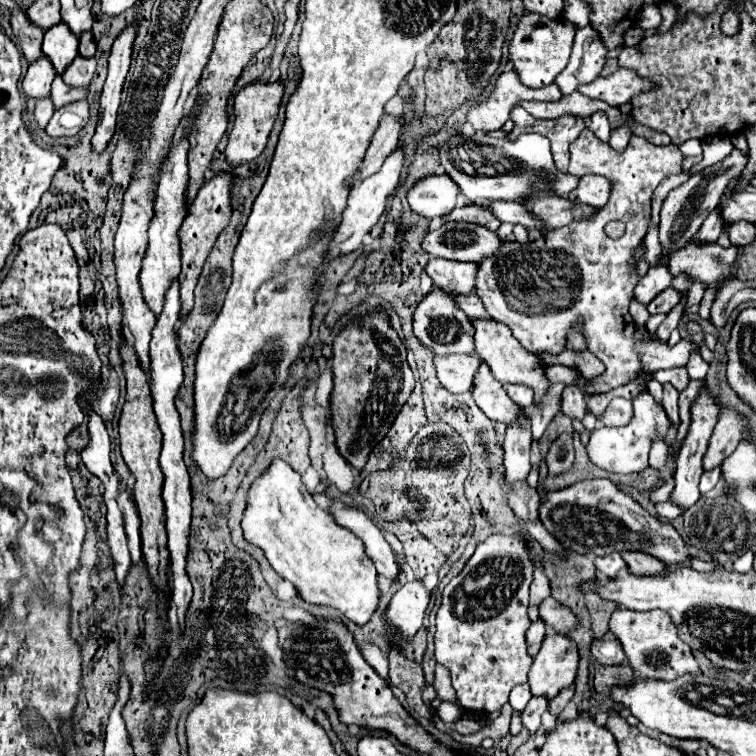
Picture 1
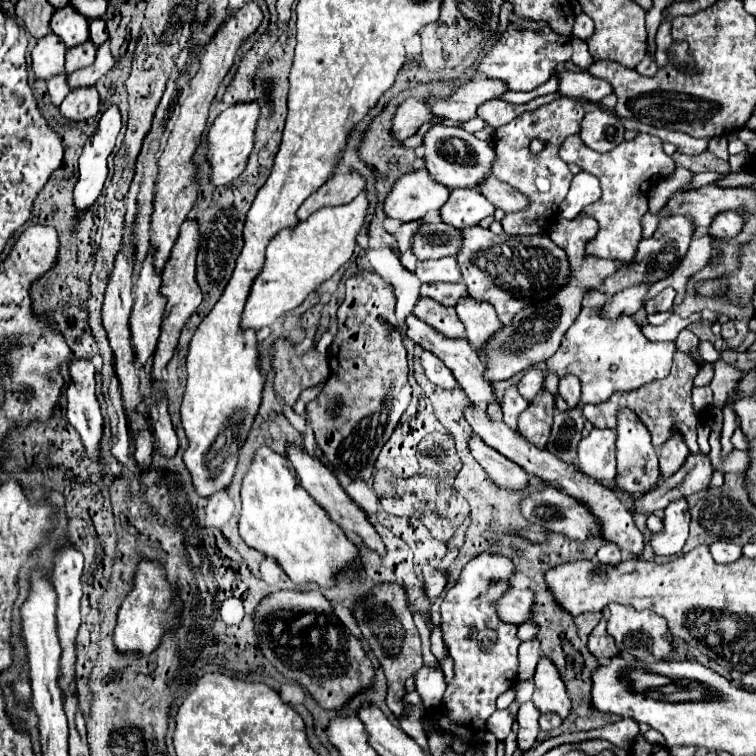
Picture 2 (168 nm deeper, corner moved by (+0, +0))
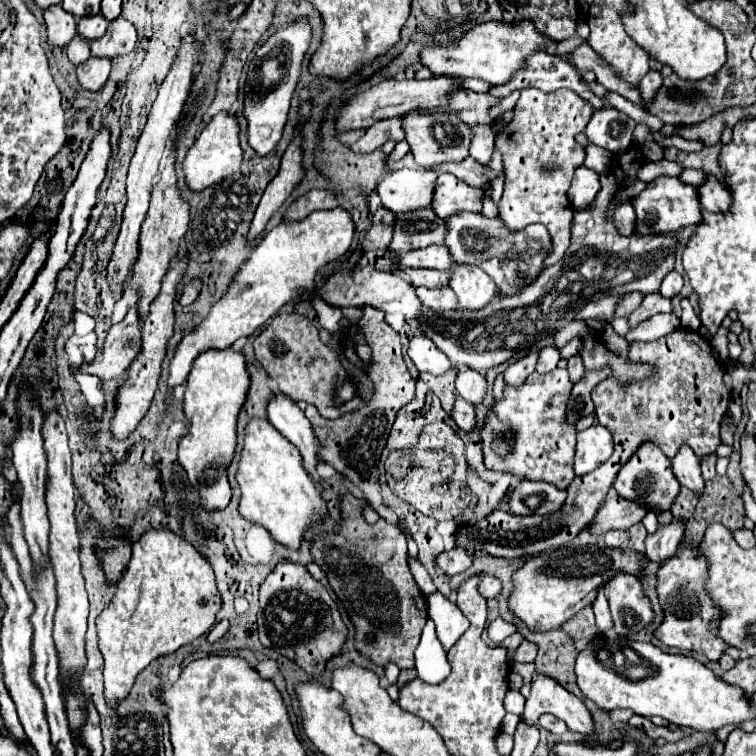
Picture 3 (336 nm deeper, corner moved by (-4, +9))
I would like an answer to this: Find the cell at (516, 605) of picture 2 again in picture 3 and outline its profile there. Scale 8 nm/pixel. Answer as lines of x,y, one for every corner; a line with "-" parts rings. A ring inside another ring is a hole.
486,575
480,583
480,595
484,595
484,599
496,599
502,591
502,583
500,579
496,579
494,575

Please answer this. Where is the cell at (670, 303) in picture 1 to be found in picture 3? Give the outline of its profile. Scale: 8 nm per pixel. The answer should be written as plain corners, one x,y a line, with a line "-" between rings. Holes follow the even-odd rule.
670,271
670,273
664,277
662,285
660,285
660,295
666,297
666,299
672,299
674,295
678,295
678,291
682,289
682,285
684,285
682,275
676,273
676,271

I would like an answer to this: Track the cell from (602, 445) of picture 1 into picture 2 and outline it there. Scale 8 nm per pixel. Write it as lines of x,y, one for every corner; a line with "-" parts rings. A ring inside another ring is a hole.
592,430
578,444
578,472
594,480
616,476
616,436
612,430

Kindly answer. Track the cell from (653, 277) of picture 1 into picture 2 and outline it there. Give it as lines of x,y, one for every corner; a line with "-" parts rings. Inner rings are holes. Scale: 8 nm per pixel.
638,284
638,286
618,292
612,298
612,304
608,304
608,308
604,308
604,316
616,318
616,316
636,314
642,308
642,300
644,300
644,294
648,288
650,288
650,284

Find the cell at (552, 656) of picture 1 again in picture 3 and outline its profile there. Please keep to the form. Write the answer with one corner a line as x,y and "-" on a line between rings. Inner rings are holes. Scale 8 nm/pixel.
536,673
522,717
528,719
528,723
538,723
538,717
544,713
556,715
568,725
568,729
578,731
586,737
594,731
586,705
576,695
564,691
564,687
556,683
556,679
544,673

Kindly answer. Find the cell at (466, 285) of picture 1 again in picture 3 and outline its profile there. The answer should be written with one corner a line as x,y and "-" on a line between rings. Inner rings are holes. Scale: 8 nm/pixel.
432,245
420,251
404,253
400,263
404,267
424,267
424,269
452,269
452,255
446,245

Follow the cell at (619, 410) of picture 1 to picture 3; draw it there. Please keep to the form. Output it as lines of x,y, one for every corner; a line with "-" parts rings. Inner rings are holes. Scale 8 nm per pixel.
646,441
636,449
636,453
628,459
628,463
624,463
624,467
620,467
616,481
614,481
614,489
618,491
620,497
644,503
644,505
652,507
654,511
662,511
662,509
670,509
670,505
674,503
680,483
676,481
674,473
670,469
670,459
652,441

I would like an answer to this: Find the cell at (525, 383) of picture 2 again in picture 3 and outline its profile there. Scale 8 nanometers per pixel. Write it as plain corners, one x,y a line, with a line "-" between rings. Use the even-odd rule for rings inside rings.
546,347
546,349
542,349
542,351
540,351
540,357
538,357
538,363
536,363
536,373
544,375
544,373
556,369
558,361
560,361
560,355
558,355
558,349
556,349
556,347

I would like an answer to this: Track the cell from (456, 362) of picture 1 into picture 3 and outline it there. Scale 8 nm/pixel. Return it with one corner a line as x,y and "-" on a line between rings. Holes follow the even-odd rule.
414,337
408,349
410,359
418,367
418,371
426,371
432,375
442,375
452,369
452,363
446,353
442,353
432,339
428,337

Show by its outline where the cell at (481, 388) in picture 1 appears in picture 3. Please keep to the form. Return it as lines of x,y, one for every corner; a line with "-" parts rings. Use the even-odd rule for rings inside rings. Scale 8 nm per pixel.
366,265
362,269
354,269
354,271
338,271
324,283
324,287
316,289
316,293
326,303
336,305
336,307
372,305
376,309
382,309
384,313
402,313
406,321
420,319
420,313
422,313
422,303
414,291
414,287
406,279
386,273
386,271
378,271
372,265

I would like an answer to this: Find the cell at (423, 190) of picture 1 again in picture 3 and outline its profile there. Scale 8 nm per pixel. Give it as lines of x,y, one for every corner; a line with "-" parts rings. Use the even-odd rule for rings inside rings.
404,167
384,177
376,193
382,205
394,213
418,211
420,207
432,207
436,177
436,171

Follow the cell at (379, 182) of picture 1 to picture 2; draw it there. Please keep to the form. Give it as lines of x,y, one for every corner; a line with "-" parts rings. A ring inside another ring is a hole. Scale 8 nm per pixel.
360,192
350,204
322,208
314,212
308,220
298,222
294,228
276,234
266,248
266,258
260,274
252,282
240,328
260,330
274,324
280,316
298,308
306,300
306,296
314,292
324,280
332,278
334,272
342,264
346,264
354,252
356,236
364,226
366,208
366,194

